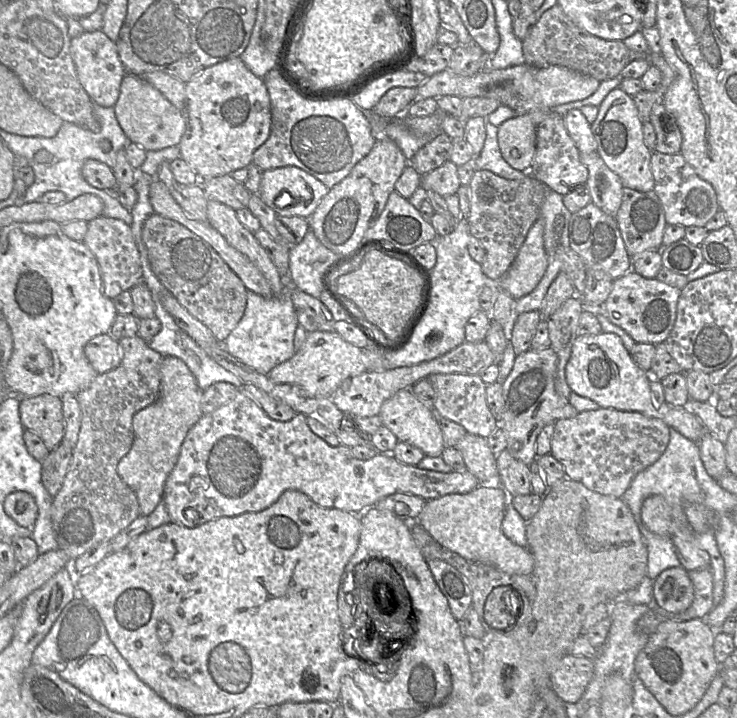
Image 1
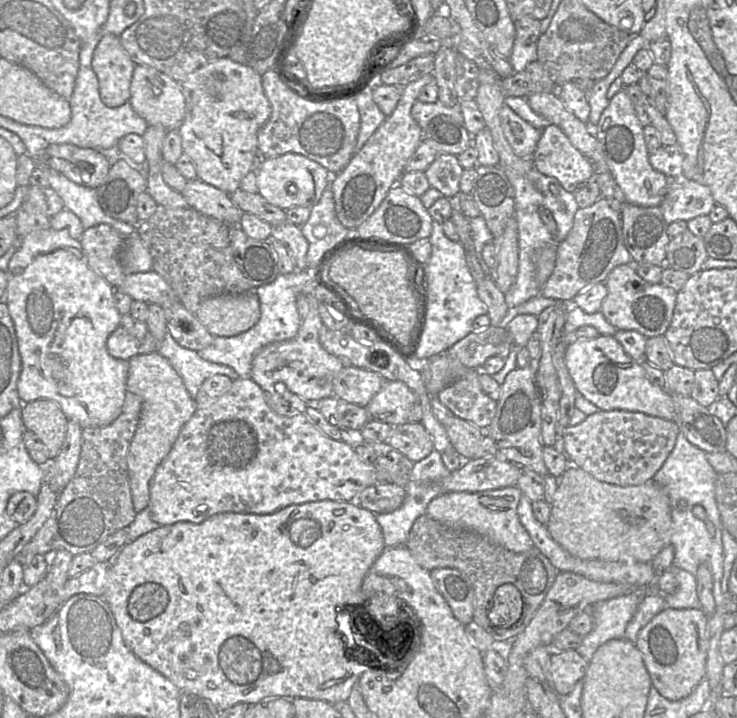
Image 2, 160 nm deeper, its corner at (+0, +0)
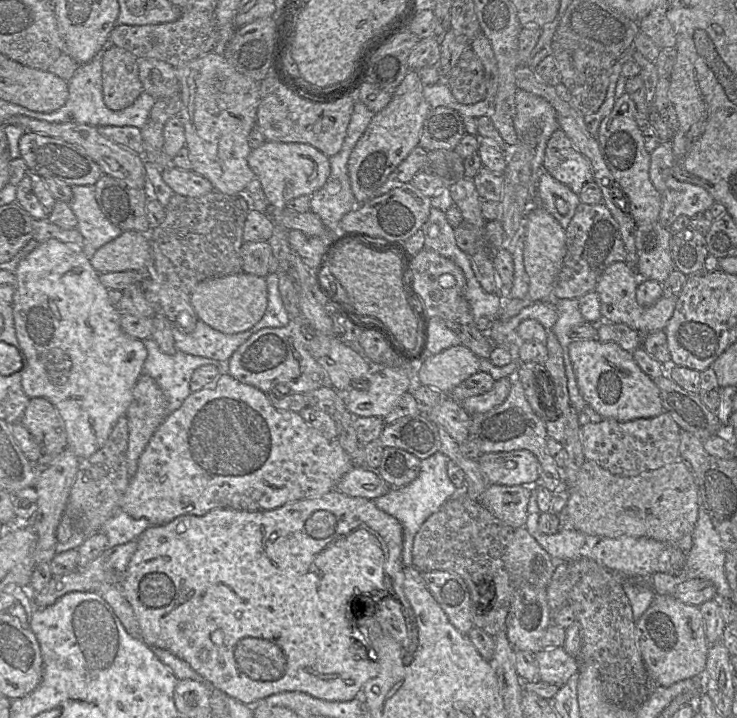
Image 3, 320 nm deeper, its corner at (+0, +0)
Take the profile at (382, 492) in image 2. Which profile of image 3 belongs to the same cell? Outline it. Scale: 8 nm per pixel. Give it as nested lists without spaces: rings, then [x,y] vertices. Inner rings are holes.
[[[354,467],[338,483],[336,489],[351,497],[373,500],[391,489],[378,472],[366,467]]]

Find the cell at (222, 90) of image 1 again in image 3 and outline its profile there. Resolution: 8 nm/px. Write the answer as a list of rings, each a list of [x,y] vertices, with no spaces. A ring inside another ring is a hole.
[[[213,51],[175,68],[175,74],[180,84],[181,99],[177,115],[183,123],[191,170],[209,180],[214,190],[227,195],[244,194],[247,185],[256,178],[247,158],[252,150],[248,137],[256,126],[260,102],[259,83],[238,72],[223,55]]]

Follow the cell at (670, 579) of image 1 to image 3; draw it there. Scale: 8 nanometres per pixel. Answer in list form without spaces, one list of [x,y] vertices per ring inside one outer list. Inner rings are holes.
[[[655,573],[650,578],[654,599],[649,608],[636,621],[637,645],[651,679],[656,685],[669,687],[690,679],[706,669],[709,643],[706,639],[704,619],[698,606],[684,604],[674,597],[680,579],[669,573]]]

